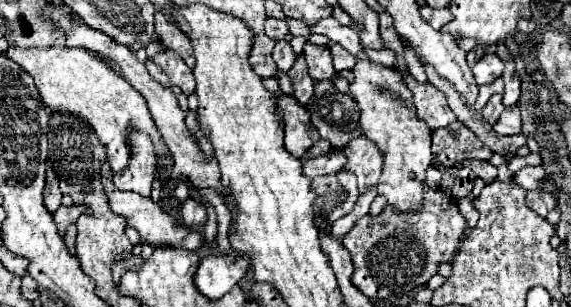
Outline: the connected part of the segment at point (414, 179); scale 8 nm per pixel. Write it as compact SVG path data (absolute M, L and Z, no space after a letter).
M330 17L318 21L310 29L312 33L330 37L334 43L342 45L358 59L352 69L356 79L350 83L350 95L360 107L360 127L364 129L364 135L372 139L384 153L384 167L378 181L378 193L384 195L388 203L394 205L398 211L418 211L422 205L424 173L432 165L432 151L430 127L422 119L418 119L416 107L412 103L412 91L408 91L402 75L394 67L372 63L366 57L360 45L360 37L352 27L344 27L334 17Z

